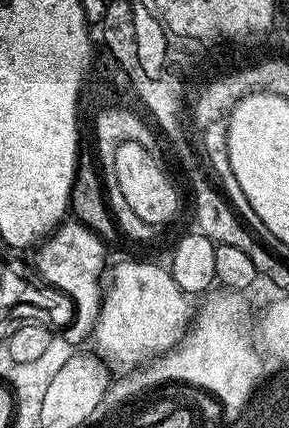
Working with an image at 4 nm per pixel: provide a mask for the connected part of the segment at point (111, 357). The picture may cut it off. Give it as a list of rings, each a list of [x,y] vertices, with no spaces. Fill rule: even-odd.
[[[122,261],[109,274],[110,286],[107,284],[102,298],[102,307],[98,310],[98,321],[92,330],[93,352],[108,362],[111,366],[119,365],[122,371],[134,371],[146,360],[165,355],[175,348],[185,338],[192,324],[191,298],[183,293],[181,287],[174,281],[169,268],[149,265],[142,261]]]

